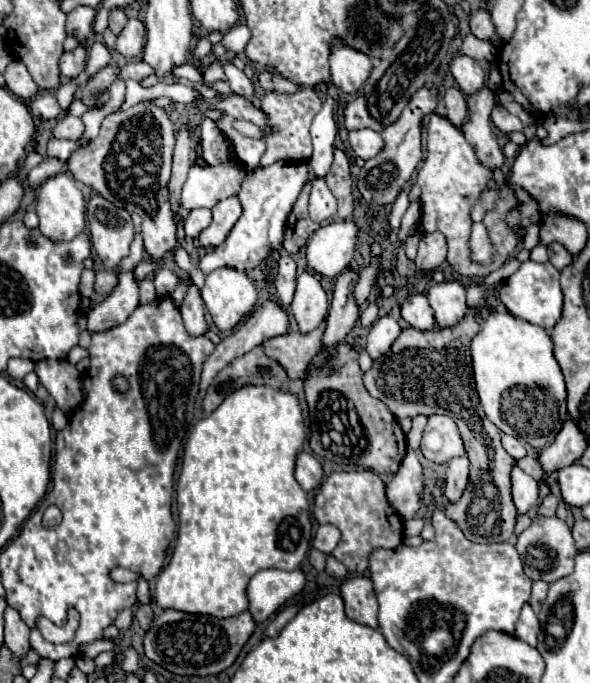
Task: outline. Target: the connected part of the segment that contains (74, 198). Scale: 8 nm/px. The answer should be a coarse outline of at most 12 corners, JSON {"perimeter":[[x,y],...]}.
{"perimeter":[[68,172],[38,188],[40,232],[58,242],[86,228],[86,202]]}

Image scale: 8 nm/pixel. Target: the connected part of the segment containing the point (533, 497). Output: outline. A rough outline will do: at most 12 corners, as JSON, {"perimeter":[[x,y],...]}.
{"perimeter":[[512,468],[512,500],[518,516],[540,502],[538,482]]}

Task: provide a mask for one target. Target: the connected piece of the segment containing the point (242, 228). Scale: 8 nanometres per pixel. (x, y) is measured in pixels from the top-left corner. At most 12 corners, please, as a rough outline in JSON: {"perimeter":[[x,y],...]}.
{"perimeter":[[306,162],[246,176],[240,220],[208,250],[204,274],[258,268],[282,246]]}

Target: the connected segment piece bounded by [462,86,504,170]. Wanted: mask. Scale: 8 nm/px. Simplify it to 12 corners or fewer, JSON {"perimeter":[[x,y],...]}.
{"perimeter":[[494,90],[467,98],[462,132],[478,160],[494,170],[504,154],[492,136]]}

